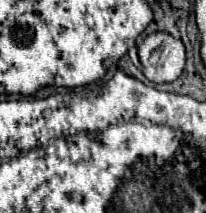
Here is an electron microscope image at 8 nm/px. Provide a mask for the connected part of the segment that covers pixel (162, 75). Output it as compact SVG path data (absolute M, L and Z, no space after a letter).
M167 32L149 34L139 46L139 60L147 80L161 84L181 76L185 66L185 46Z

